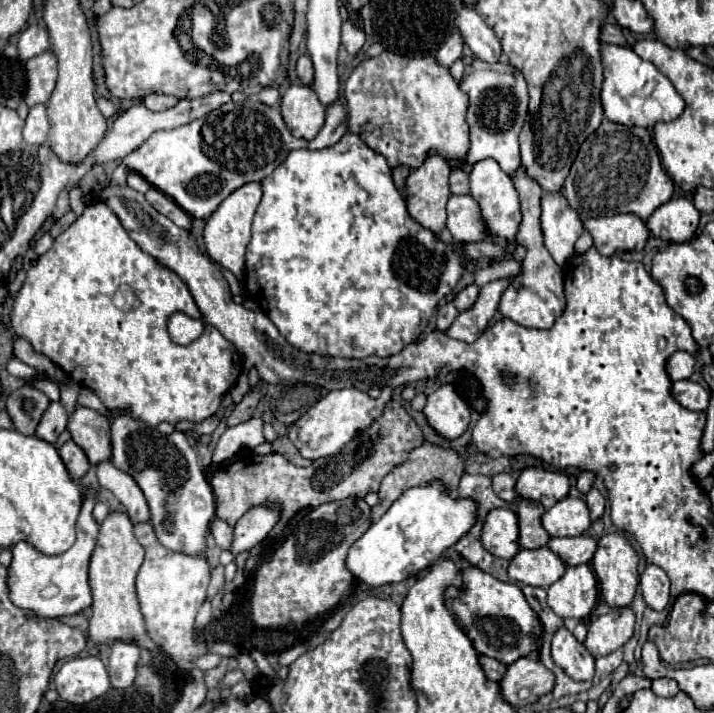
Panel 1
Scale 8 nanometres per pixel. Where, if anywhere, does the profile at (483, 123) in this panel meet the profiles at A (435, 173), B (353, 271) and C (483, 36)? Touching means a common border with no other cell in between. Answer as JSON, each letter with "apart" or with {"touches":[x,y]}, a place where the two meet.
{"A":"apart","B":{"touches":[495,161]},"C":{"touches":[484,60]}}

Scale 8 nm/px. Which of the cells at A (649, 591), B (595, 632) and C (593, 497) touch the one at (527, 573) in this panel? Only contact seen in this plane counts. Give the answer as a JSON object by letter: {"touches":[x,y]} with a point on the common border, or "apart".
{"A":"apart","B":"apart","C":"apart"}

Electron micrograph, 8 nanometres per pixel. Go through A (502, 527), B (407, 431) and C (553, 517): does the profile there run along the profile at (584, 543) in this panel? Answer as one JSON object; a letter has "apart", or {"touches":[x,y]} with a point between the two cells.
{"A":"apart","B":"apart","C":{"touches":[569,536]}}

